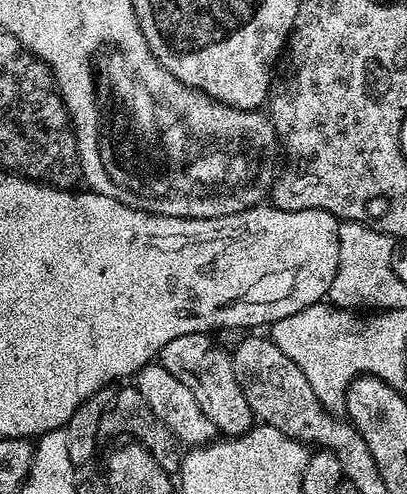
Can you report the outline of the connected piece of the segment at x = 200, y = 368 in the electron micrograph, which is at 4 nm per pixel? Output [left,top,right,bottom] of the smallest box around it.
[159,333,254,437]

